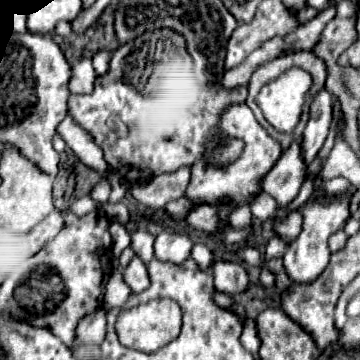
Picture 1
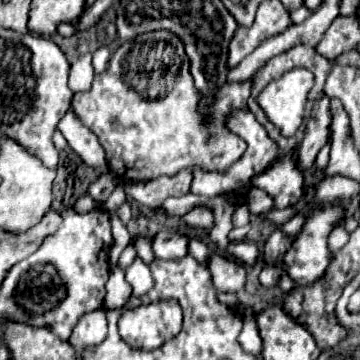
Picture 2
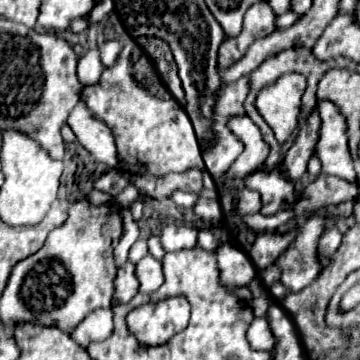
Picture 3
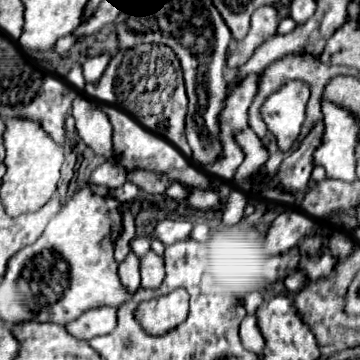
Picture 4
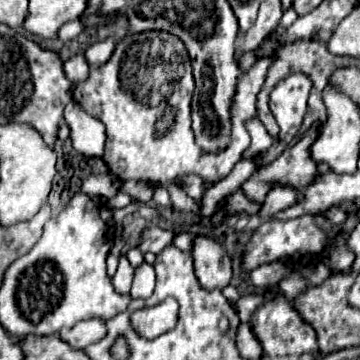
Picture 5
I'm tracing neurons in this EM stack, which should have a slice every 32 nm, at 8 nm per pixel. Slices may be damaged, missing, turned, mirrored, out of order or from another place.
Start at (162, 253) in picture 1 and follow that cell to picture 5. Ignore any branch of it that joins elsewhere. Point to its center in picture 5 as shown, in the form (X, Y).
(155, 240)

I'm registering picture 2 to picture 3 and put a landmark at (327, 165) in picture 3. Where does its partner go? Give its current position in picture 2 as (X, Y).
(335, 161)

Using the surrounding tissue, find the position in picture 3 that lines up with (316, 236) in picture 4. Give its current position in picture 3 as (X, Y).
(298, 253)

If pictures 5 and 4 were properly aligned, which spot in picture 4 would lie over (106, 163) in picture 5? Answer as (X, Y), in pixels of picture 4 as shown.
(114, 151)

